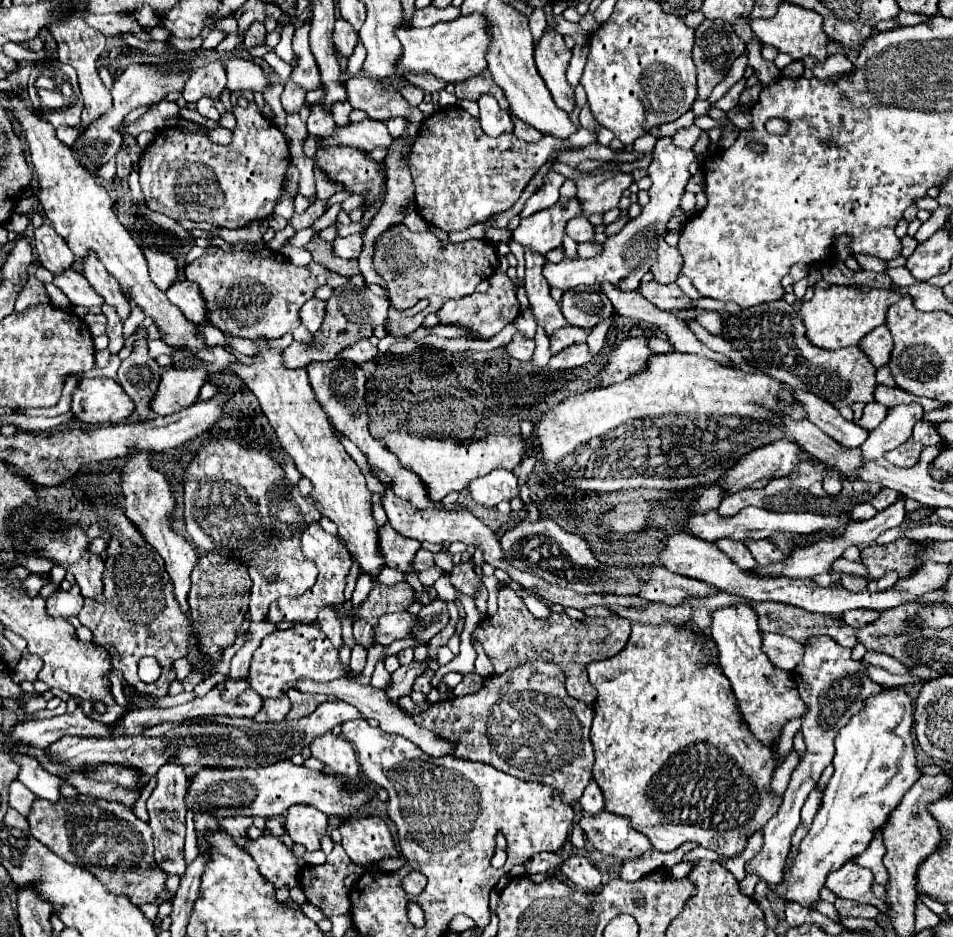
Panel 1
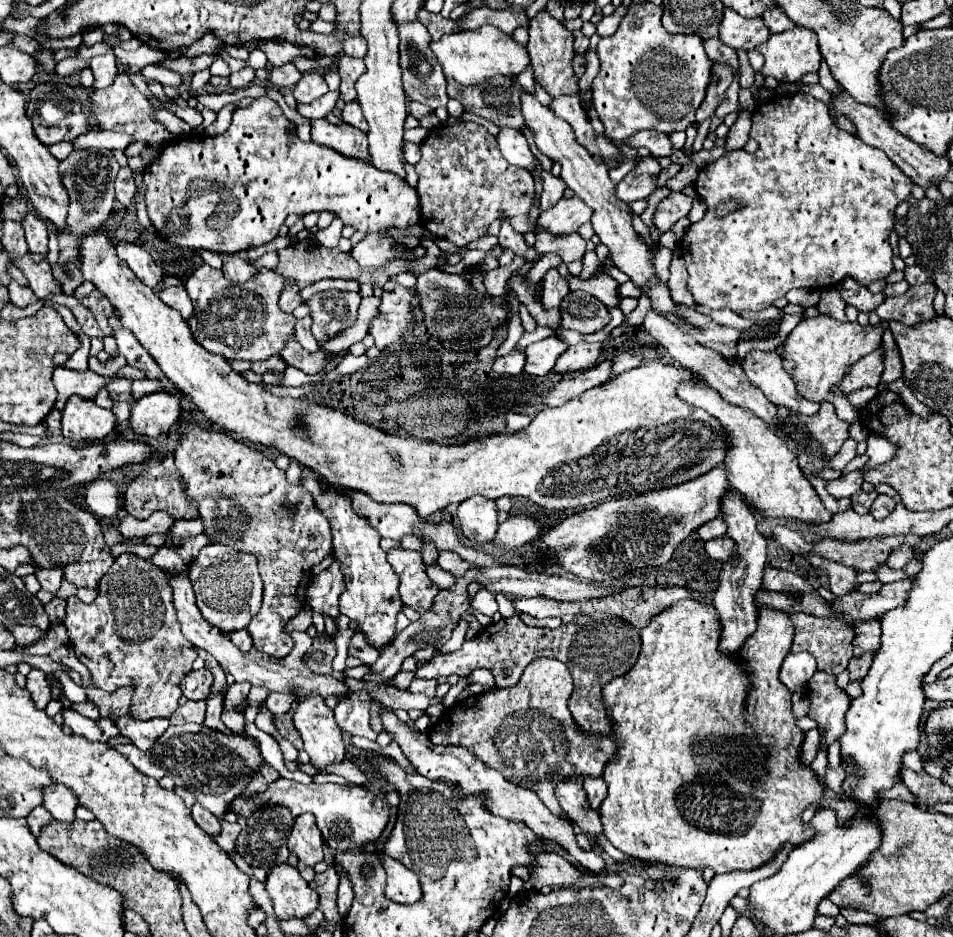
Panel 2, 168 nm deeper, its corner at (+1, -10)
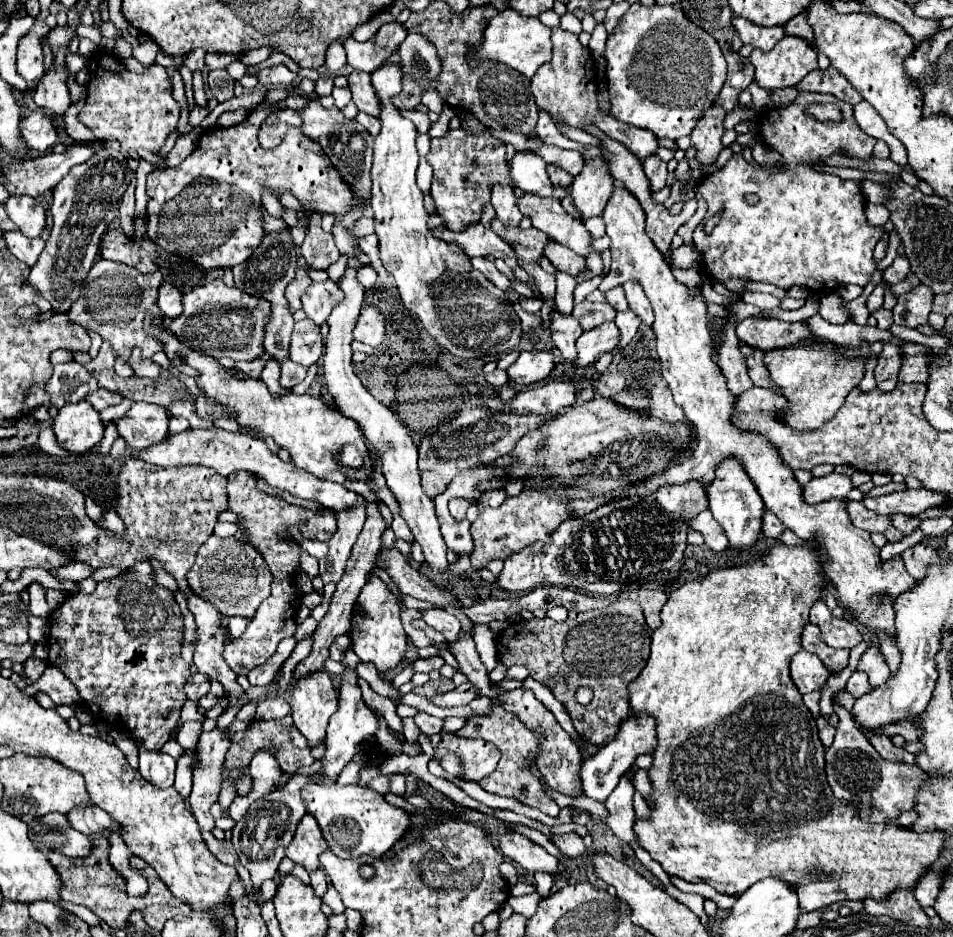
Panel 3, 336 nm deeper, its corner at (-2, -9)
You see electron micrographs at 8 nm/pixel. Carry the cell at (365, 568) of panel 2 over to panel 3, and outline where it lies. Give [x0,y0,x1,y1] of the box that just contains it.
[350,575,408,671]

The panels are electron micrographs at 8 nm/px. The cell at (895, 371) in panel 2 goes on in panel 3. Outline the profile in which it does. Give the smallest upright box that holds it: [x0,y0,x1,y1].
[900,343,928,383]

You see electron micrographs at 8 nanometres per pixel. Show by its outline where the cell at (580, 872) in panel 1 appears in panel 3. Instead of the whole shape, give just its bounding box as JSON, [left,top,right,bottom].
[500,833,558,875]

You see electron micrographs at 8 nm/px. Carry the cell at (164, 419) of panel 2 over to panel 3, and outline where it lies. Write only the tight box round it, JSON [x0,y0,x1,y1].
[114,403,172,449]

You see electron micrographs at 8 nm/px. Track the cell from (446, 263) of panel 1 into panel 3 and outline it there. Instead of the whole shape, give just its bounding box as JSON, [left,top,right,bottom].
[354,305,384,347]

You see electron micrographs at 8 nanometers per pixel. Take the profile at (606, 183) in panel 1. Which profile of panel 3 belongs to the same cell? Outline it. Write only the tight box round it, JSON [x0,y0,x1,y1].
[642,155,668,191]

